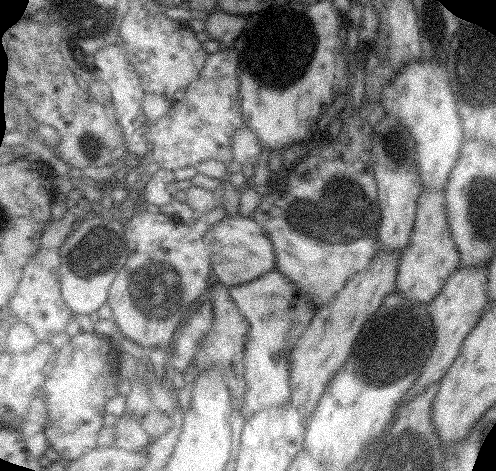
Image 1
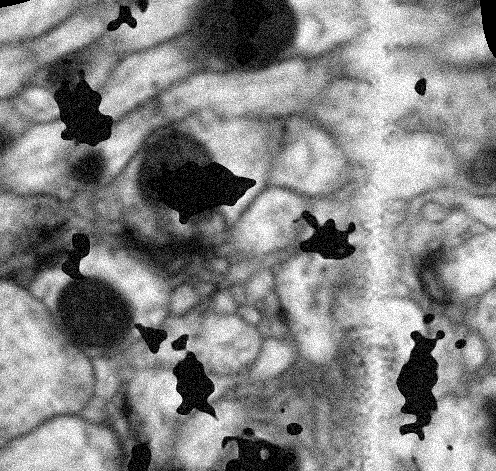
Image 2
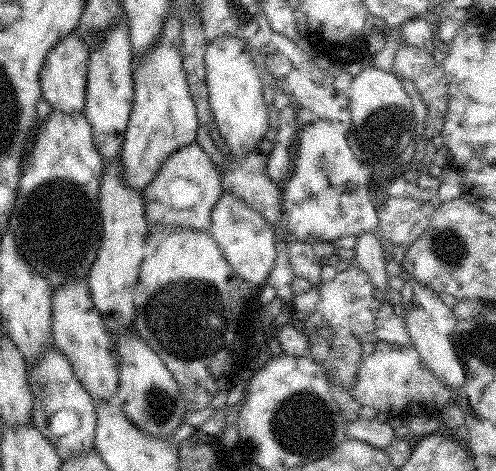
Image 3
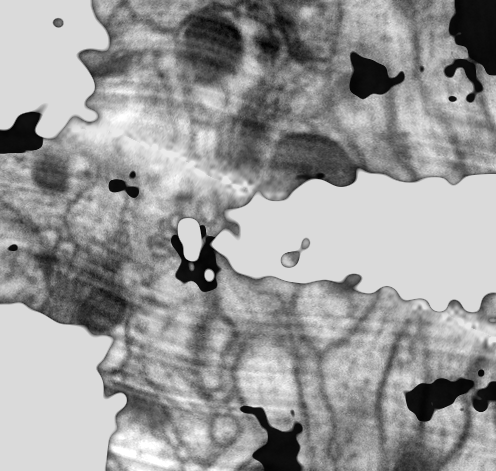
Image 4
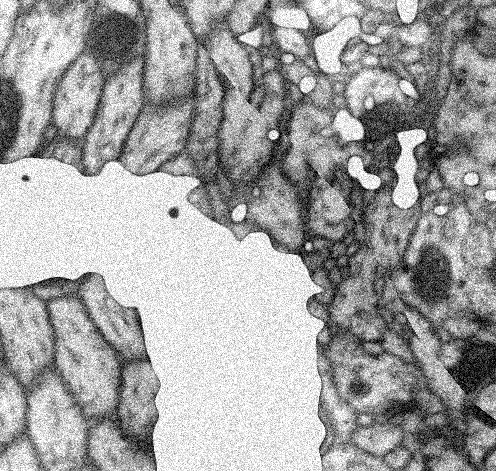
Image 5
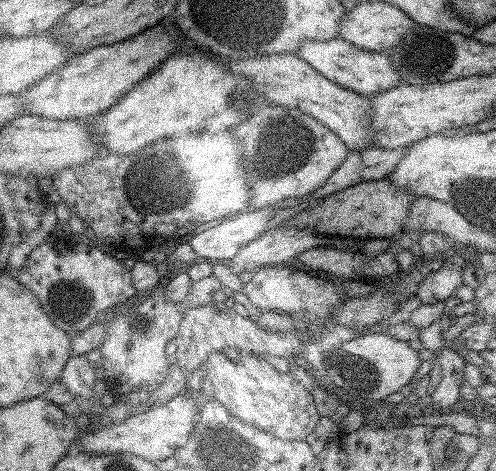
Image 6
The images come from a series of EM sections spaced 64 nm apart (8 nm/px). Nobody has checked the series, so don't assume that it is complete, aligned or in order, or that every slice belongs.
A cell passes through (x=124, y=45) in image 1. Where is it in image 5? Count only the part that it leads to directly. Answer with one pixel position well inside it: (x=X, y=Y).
(x=377, y=383)

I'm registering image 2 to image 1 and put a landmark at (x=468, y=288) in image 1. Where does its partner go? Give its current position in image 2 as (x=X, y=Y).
(x=144, y=23)

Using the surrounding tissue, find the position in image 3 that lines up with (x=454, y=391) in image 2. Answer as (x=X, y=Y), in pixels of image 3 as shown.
(x=441, y=54)

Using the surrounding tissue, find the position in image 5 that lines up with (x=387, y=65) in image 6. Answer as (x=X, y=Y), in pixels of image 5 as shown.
(x=115, y=92)

